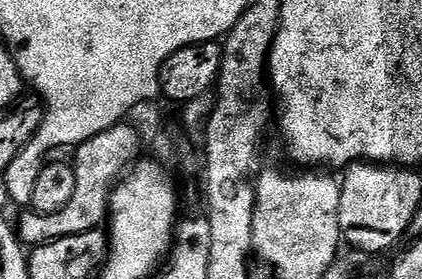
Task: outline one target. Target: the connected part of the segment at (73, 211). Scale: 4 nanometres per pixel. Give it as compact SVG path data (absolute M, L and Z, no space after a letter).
M128 123L117 124L111 129L101 131L93 139L82 141L74 150L73 164L77 187L73 199L65 203L65 207L61 207L61 211L56 213L26 211L27 213L21 214L19 225L17 224L17 236L20 242L24 246L34 247L100 228L109 217L111 194L115 192L116 185L128 172L132 162L140 156L139 149L141 150L139 133Z

